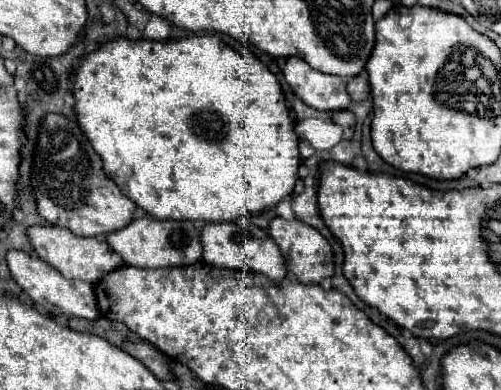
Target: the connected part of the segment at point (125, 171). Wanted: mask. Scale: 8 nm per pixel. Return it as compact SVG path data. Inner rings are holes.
M223 33L170 39L170 41L122 37L118 41L108 41L96 51L82 57L80 65L70 75L72 95L76 99L74 111L76 111L78 125L86 133L94 151L100 155L104 173L120 187L120 191L126 197L136 201L136 205L142 207L154 219L188 219L188 221L206 221L206 223L234 221L246 213L260 213L266 207L274 207L282 197L292 195L294 191L294 183L298 179L298 163L300 163L298 135L294 133L294 119L290 117L290 109L286 107L280 83L268 71L268 67L262 61L258 61L247 47L244 53L238 53L224 43L219 34Z

